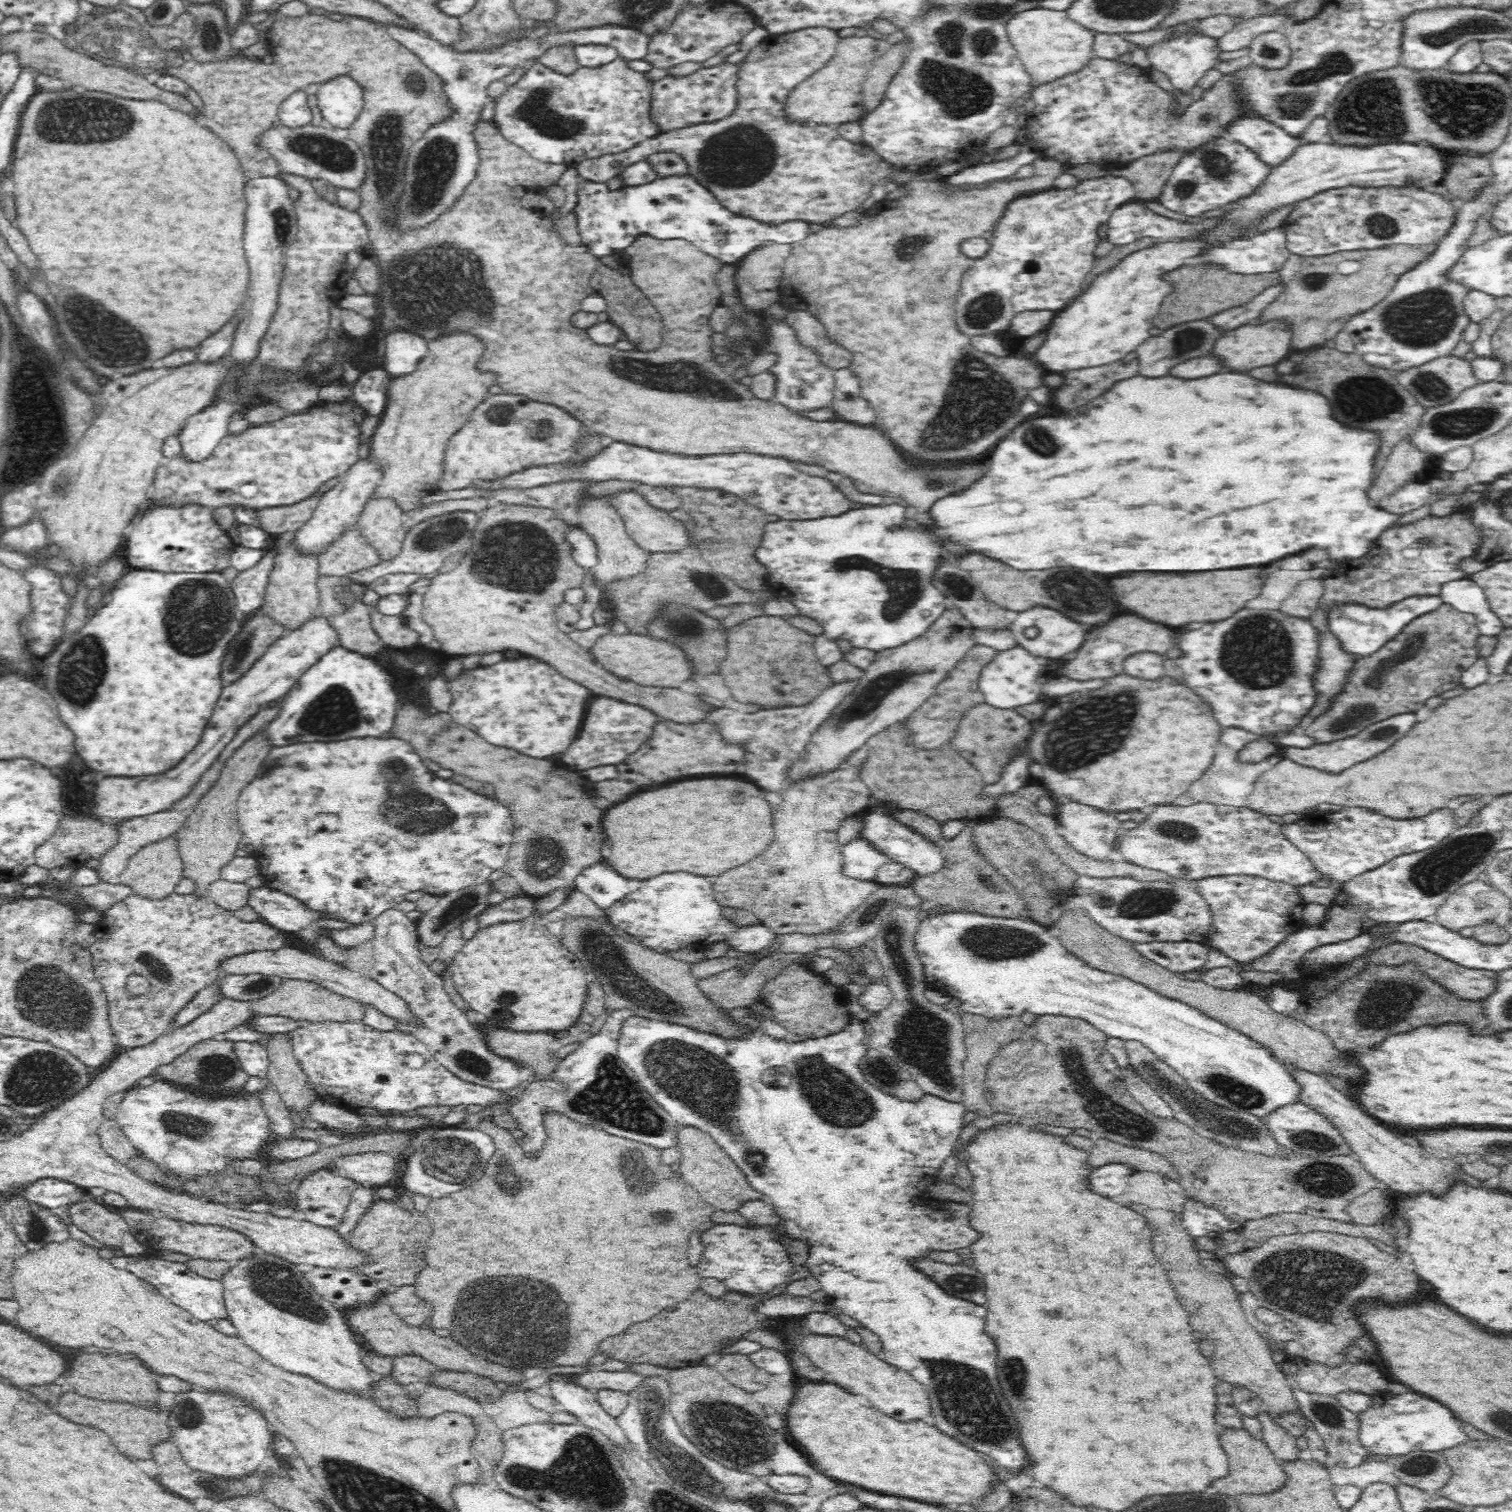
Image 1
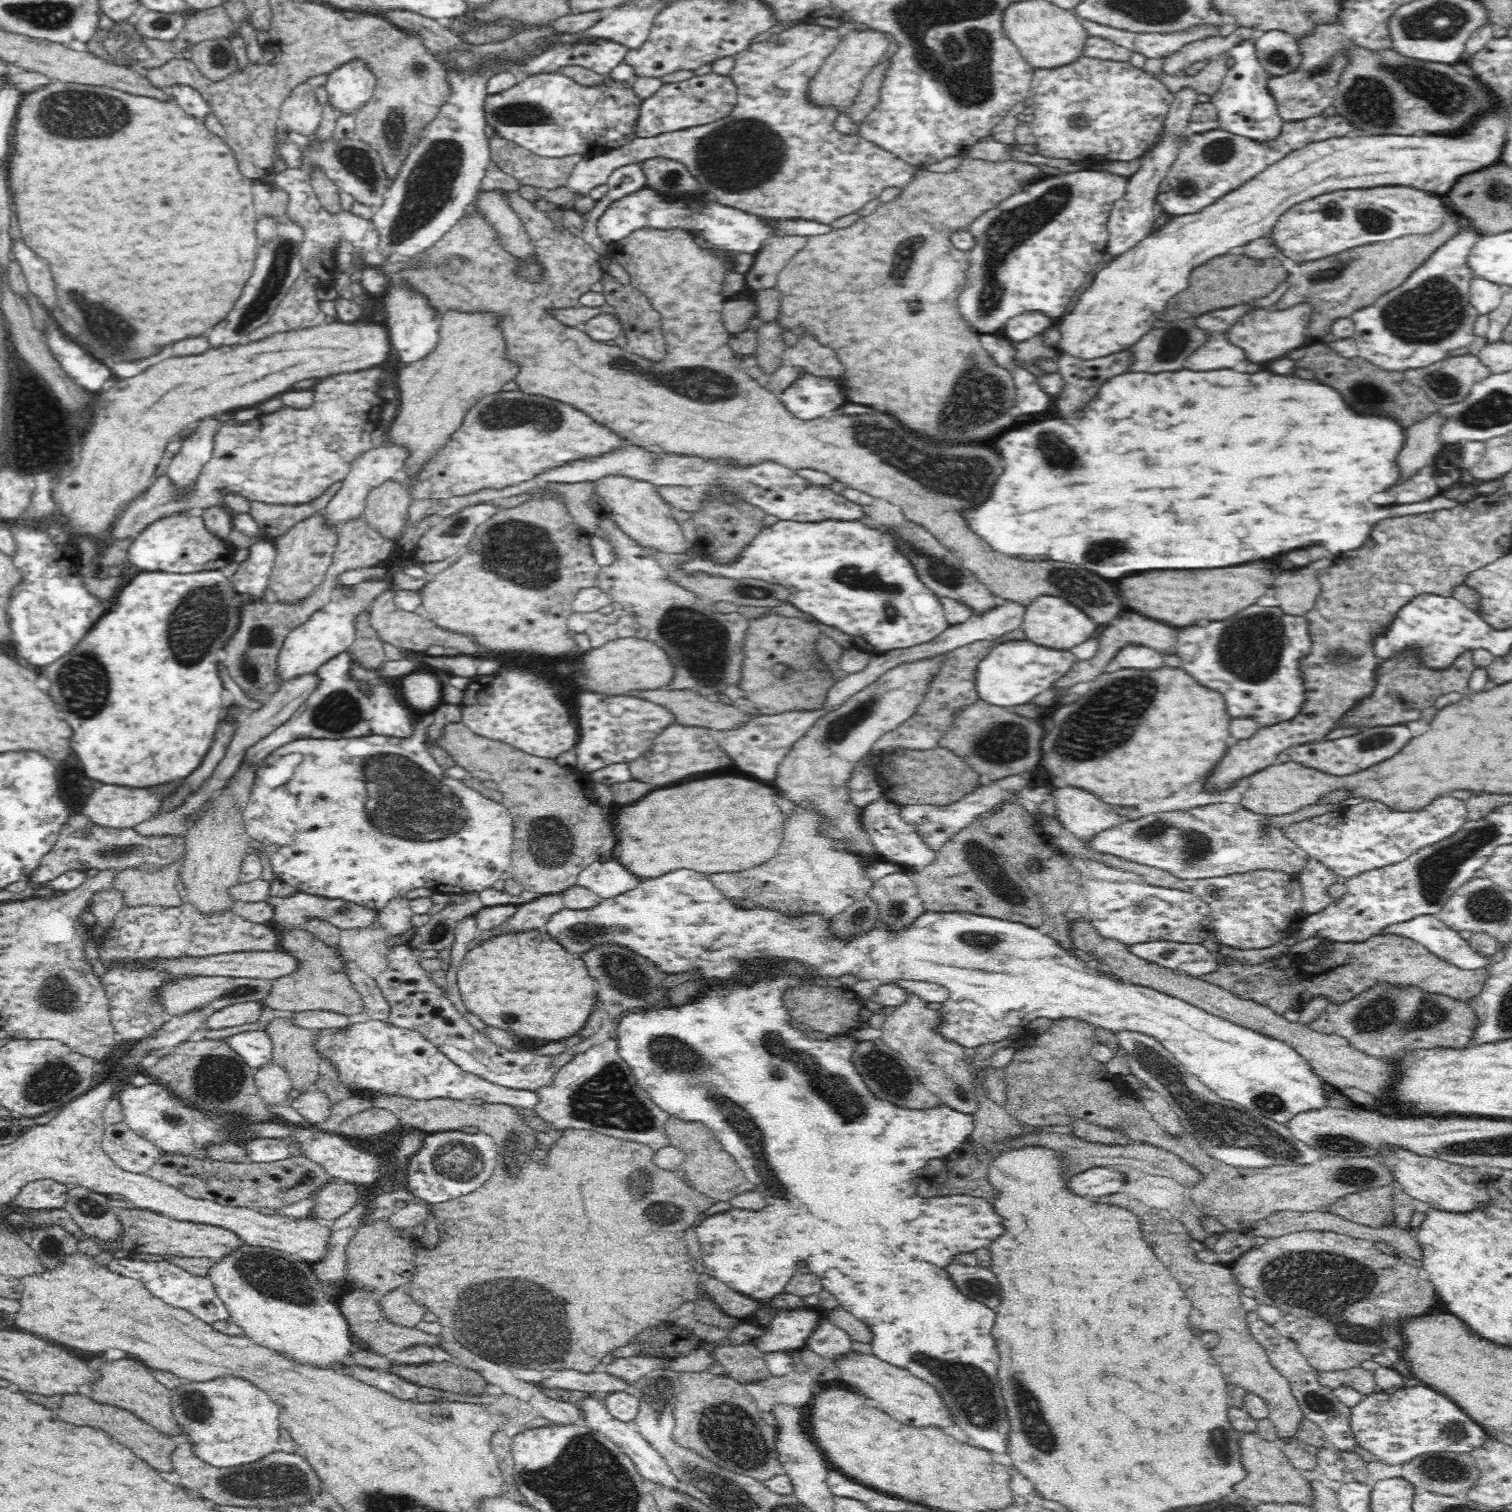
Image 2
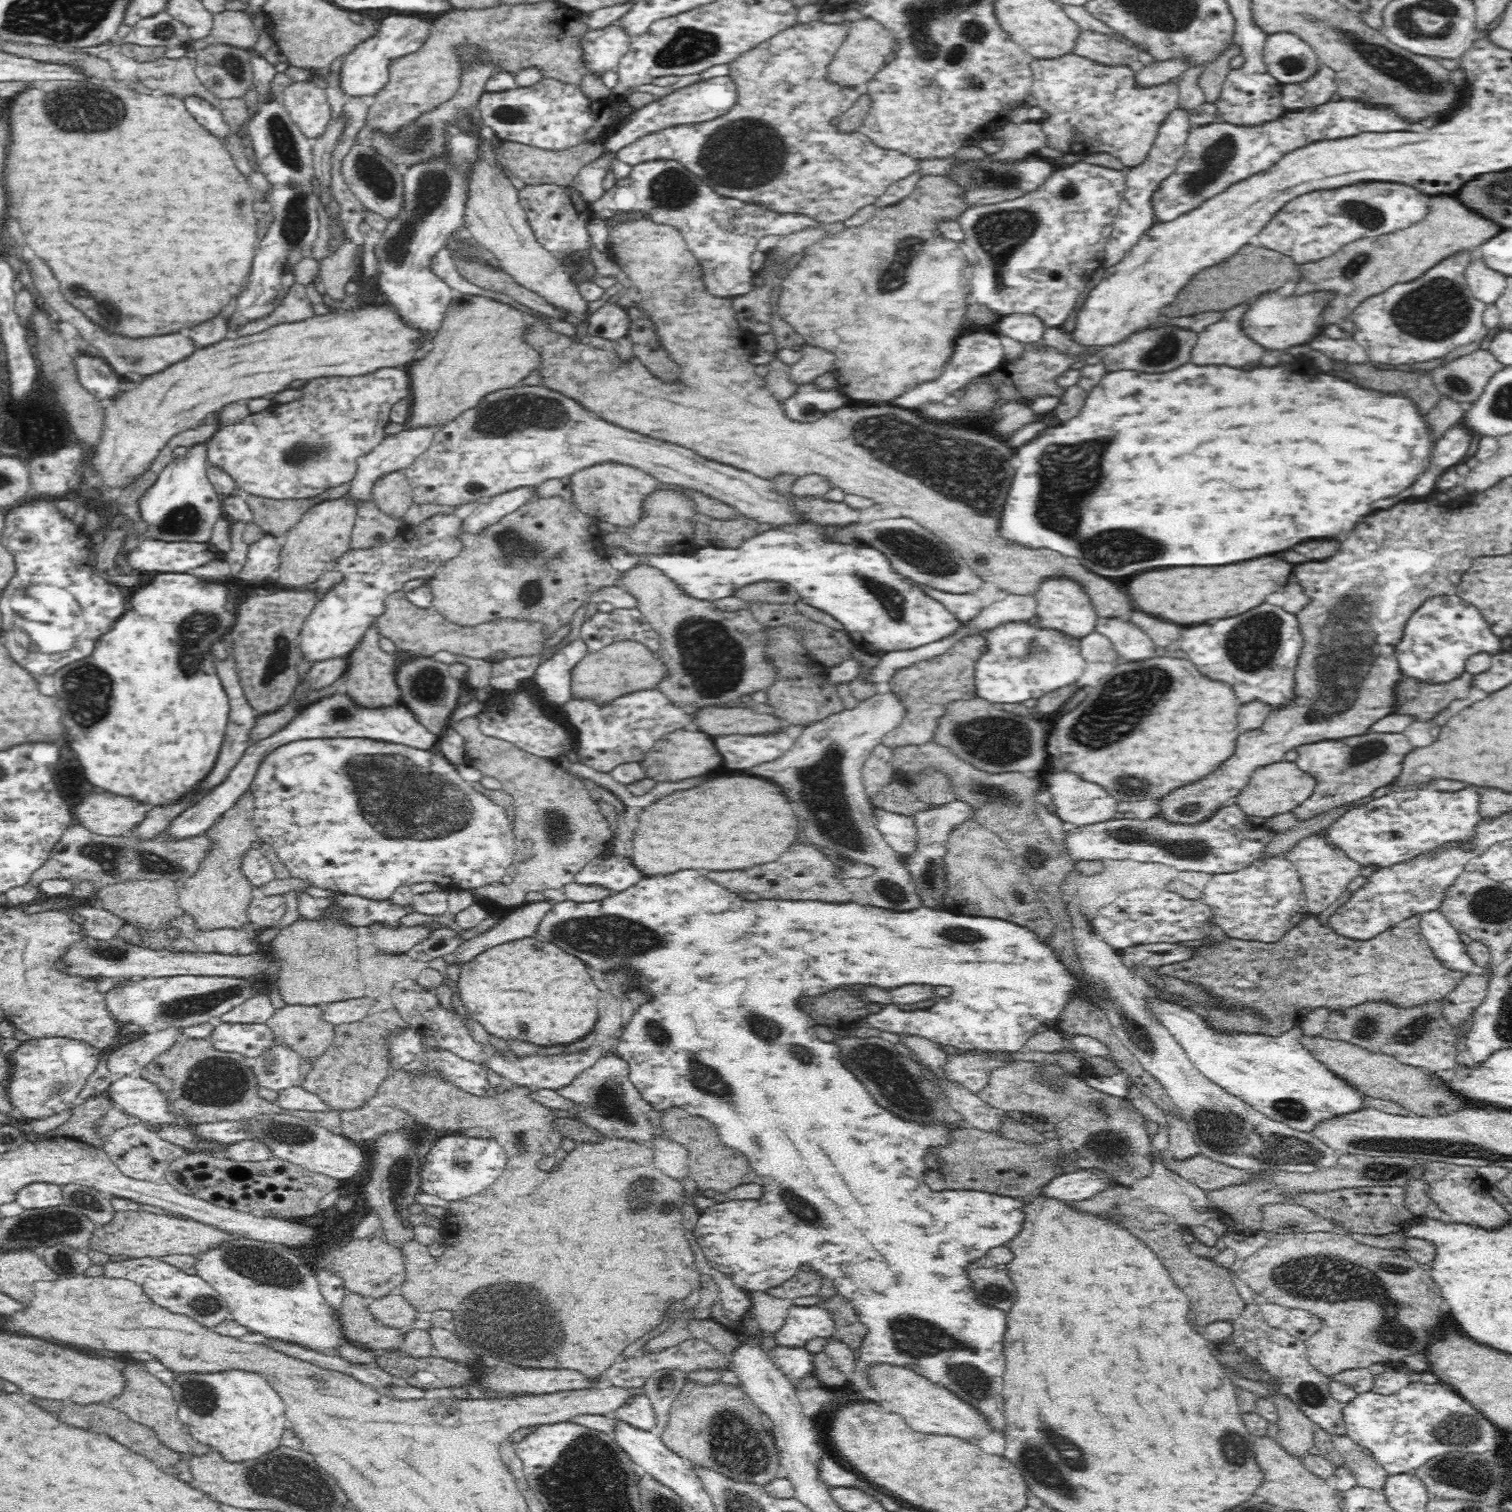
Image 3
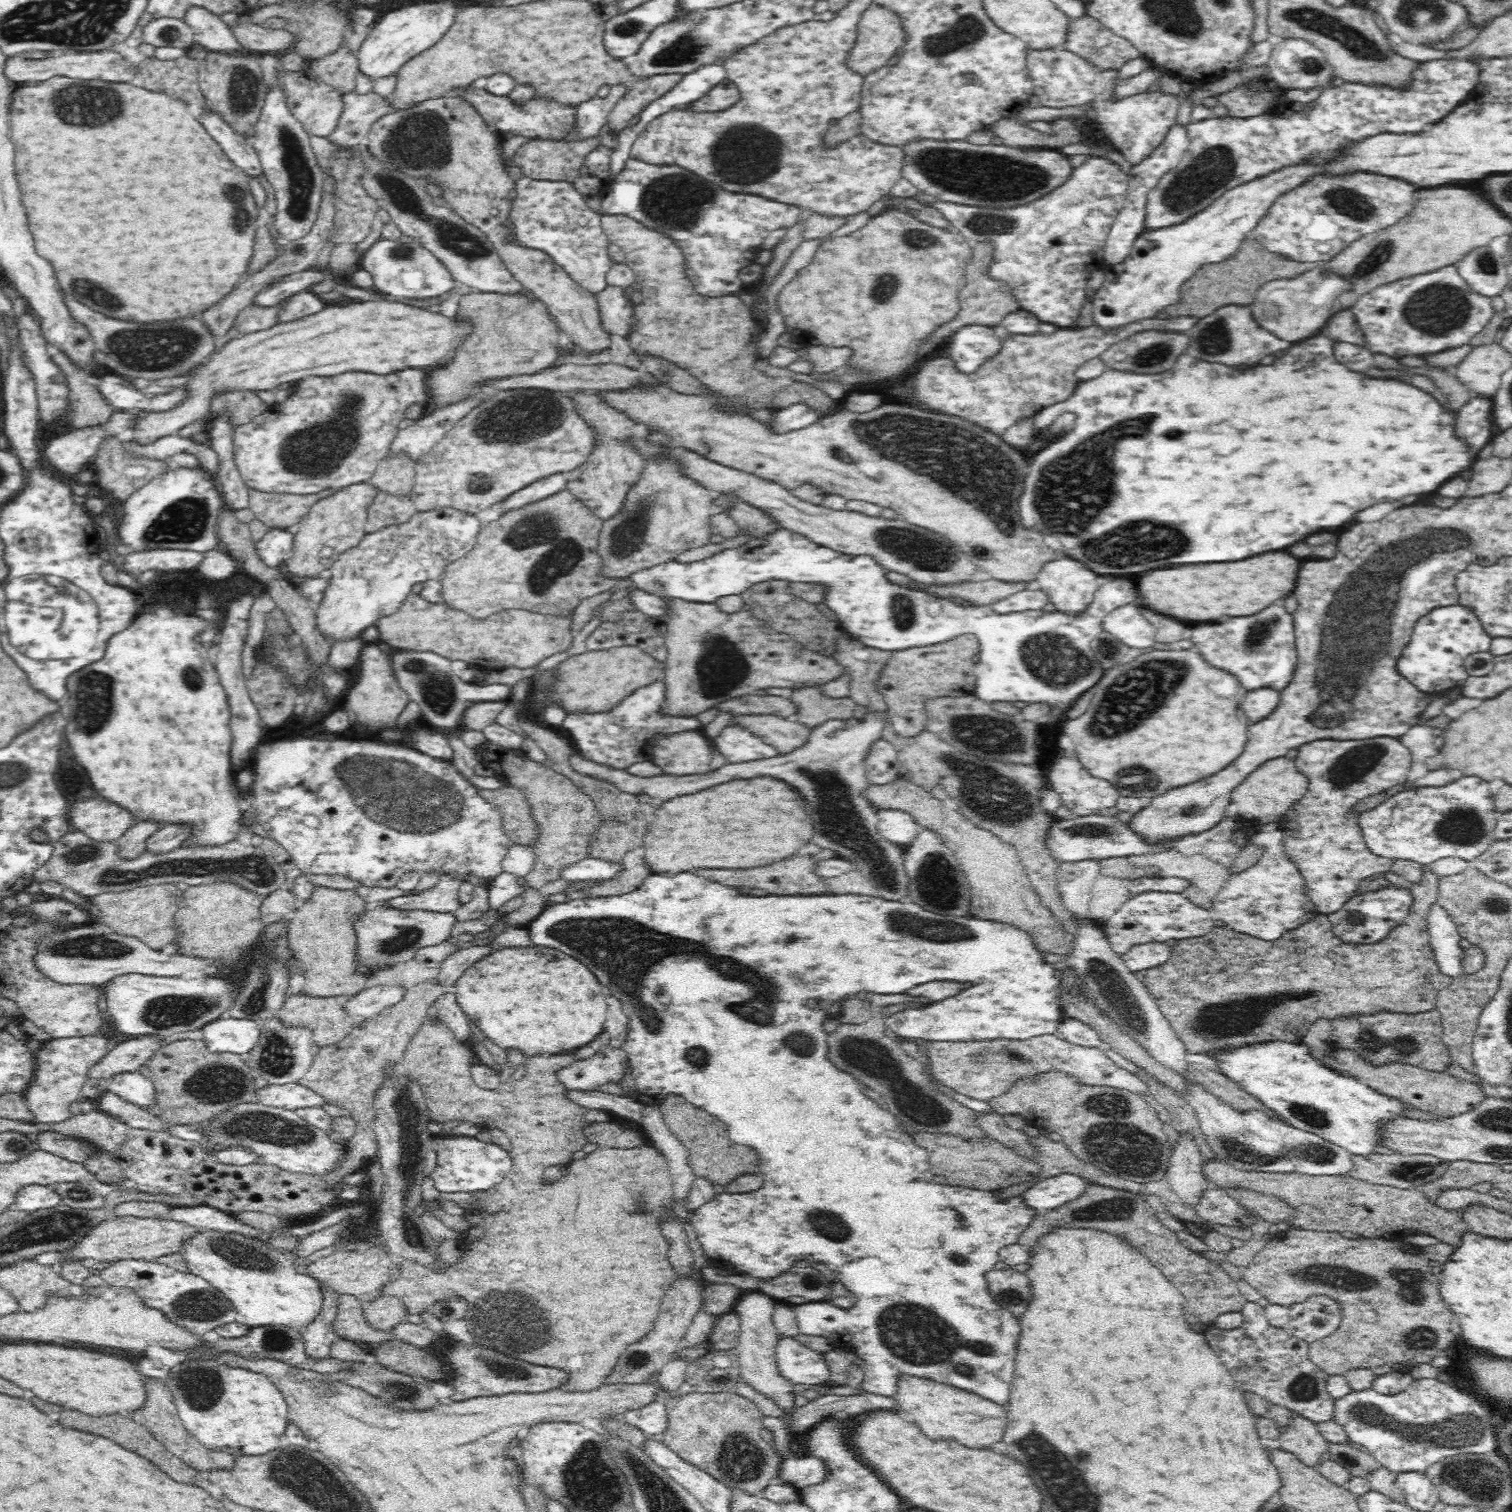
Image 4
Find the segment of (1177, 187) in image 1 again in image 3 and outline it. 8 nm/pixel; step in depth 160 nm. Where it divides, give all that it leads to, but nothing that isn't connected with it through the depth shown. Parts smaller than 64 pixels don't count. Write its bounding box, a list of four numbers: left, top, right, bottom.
[1152,100,1426,222]

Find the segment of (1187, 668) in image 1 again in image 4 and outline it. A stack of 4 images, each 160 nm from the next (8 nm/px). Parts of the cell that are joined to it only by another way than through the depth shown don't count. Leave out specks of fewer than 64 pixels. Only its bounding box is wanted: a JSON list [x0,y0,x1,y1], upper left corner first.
[1190,606,1296,692]

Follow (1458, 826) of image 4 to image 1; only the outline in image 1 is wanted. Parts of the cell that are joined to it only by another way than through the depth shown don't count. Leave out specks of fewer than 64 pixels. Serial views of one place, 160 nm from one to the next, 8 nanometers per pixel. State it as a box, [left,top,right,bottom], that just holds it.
[1283,807,1457,883]

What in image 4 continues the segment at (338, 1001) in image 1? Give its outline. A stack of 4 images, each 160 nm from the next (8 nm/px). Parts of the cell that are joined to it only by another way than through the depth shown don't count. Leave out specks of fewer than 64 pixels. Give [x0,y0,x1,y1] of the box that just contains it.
[285,887,369,998]

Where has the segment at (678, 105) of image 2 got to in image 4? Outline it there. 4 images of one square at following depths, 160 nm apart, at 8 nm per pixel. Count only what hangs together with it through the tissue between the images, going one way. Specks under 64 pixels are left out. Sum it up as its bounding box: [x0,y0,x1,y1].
[687,78,739,112]

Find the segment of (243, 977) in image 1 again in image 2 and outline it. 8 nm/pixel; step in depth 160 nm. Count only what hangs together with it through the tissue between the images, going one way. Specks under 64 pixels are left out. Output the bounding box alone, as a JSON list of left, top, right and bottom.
[160,976,272,1016]

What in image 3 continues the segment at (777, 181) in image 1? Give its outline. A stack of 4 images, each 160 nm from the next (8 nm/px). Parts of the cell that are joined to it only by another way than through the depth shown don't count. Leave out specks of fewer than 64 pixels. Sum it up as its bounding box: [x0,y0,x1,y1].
[570,20,920,223]

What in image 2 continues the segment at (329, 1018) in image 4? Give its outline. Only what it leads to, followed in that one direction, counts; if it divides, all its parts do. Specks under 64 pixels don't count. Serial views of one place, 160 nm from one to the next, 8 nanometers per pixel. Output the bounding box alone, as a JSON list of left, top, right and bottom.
[264,1014,320,1094]

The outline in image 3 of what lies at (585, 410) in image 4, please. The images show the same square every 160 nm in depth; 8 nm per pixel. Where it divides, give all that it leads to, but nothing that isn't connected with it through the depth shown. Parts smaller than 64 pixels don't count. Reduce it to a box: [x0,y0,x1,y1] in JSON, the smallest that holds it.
[569,462,664,528]

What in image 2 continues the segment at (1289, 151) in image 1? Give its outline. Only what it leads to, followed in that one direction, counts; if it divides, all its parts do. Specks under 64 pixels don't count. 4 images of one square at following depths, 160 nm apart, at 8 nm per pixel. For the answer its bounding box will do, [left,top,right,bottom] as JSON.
[1210,42,1283,144]

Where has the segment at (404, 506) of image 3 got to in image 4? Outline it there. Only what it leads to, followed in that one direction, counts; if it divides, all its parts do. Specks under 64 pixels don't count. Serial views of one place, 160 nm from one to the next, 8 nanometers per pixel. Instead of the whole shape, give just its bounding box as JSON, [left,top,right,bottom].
[366,454,415,496]

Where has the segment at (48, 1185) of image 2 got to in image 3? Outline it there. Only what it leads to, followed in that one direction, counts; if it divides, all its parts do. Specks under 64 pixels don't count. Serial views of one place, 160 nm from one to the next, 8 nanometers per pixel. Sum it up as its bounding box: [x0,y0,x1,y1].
[15,1183,65,1210]

